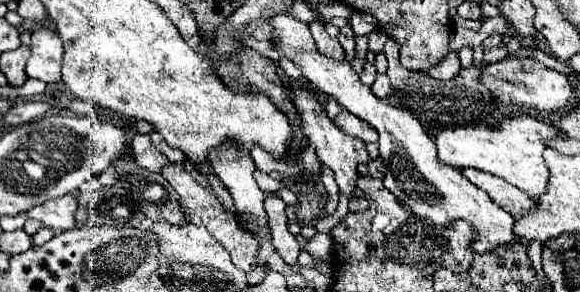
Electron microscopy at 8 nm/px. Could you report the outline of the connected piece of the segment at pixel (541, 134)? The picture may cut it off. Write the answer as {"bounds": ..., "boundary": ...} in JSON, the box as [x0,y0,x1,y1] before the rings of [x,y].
{"bounds":[436,114,560,198],"boundary":[[[530,114],[514,116],[502,120],[498,126],[488,128],[482,124],[470,124],[470,126],[458,126],[458,128],[446,128],[436,134],[436,146],[438,146],[438,160],[440,164],[452,166],[452,168],[478,168],[488,174],[500,176],[512,186],[528,192],[532,198],[540,198],[548,186],[550,170],[544,162],[544,150],[546,140],[556,138],[560,132],[556,126],[538,120]]]}

